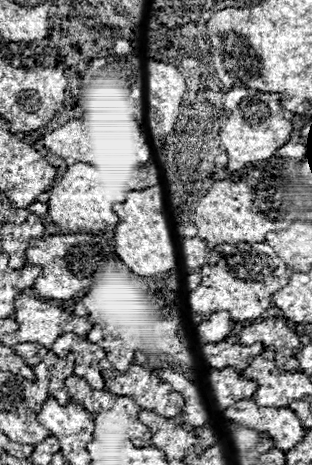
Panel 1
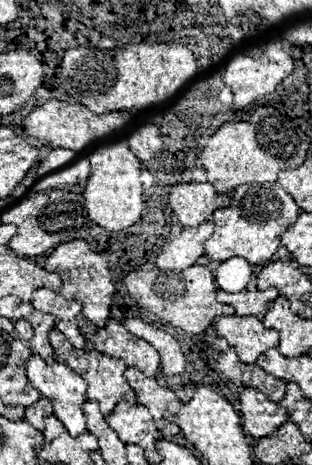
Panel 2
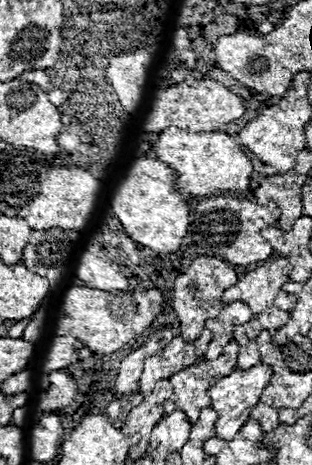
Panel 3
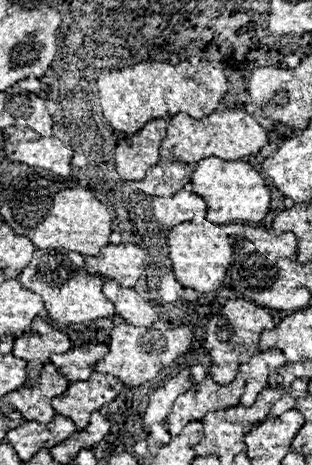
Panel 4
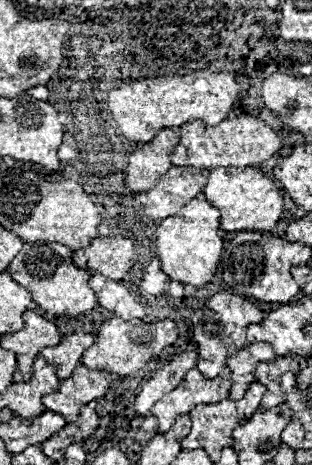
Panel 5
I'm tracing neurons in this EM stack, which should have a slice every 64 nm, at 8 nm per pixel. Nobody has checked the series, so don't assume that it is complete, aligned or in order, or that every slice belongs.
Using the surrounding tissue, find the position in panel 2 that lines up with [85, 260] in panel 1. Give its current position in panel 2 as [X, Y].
[57, 217]

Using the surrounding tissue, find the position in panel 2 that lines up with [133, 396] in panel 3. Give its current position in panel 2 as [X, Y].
[167, 376]

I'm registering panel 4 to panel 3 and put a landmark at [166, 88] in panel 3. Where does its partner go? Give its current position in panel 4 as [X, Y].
[202, 119]

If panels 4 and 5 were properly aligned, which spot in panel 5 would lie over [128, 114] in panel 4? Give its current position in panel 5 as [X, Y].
[140, 121]

